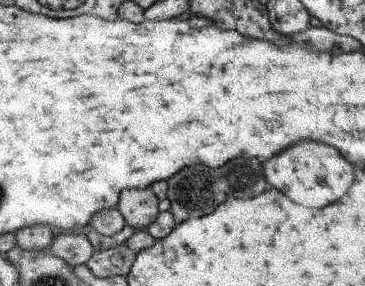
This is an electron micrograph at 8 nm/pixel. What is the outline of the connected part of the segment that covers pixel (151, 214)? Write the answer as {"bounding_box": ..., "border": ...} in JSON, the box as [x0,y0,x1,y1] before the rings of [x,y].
{"bounding_box":[117,187,159,230],"border":[[[150,187],[125,190],[121,193],[117,208],[125,218],[126,225],[140,230],[143,227],[149,227],[159,213],[157,196]]]}

